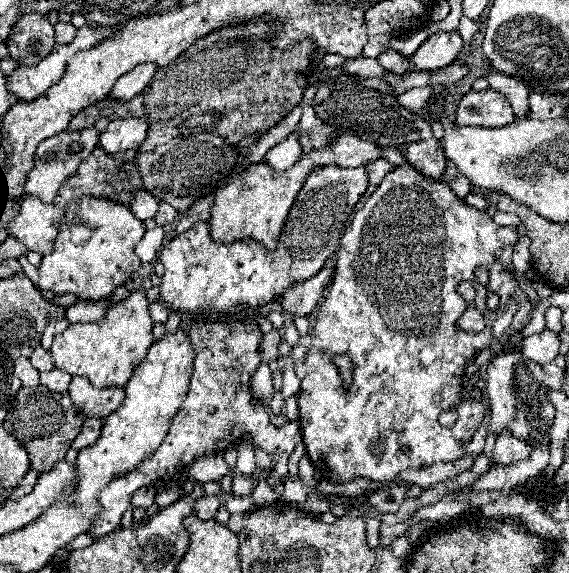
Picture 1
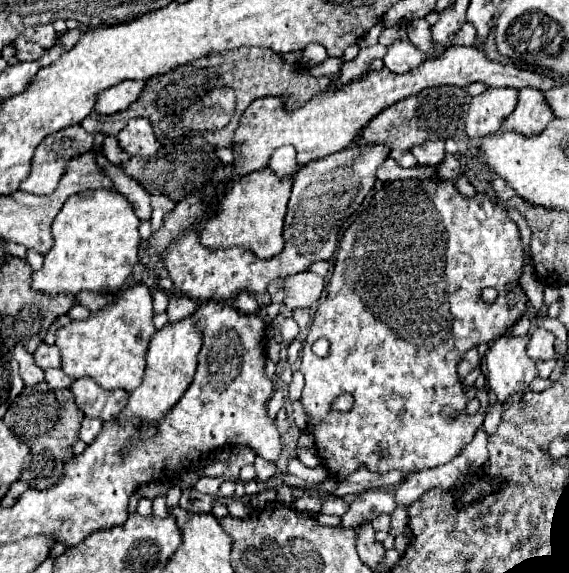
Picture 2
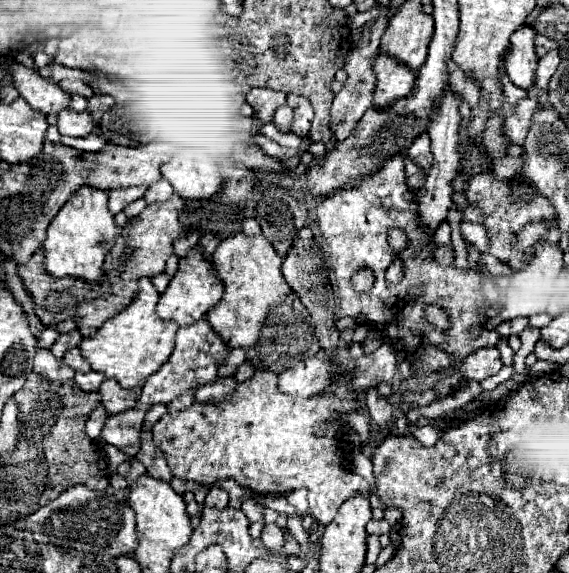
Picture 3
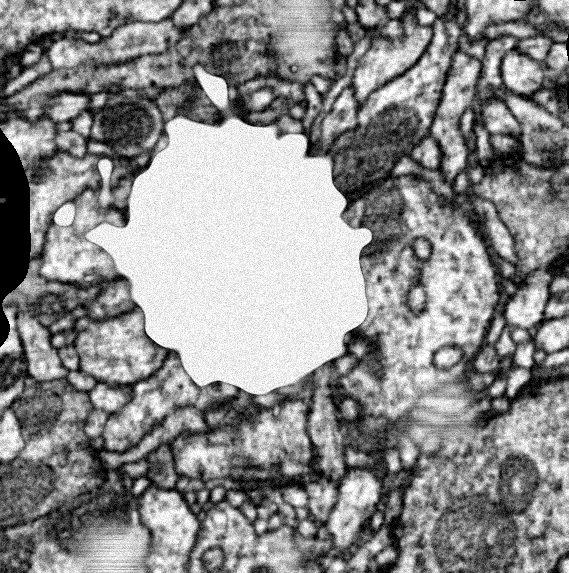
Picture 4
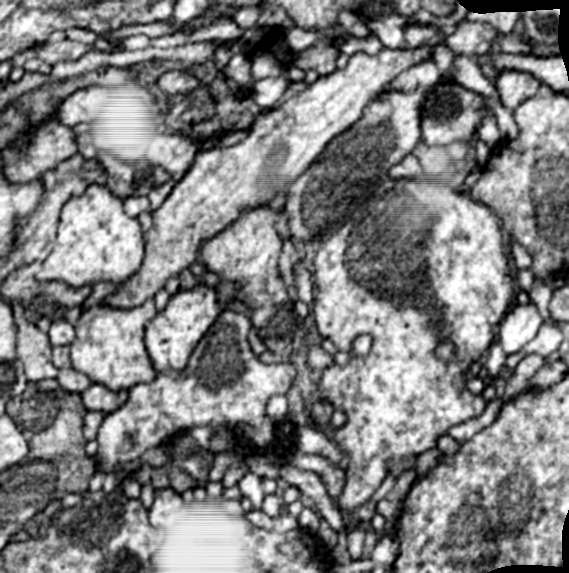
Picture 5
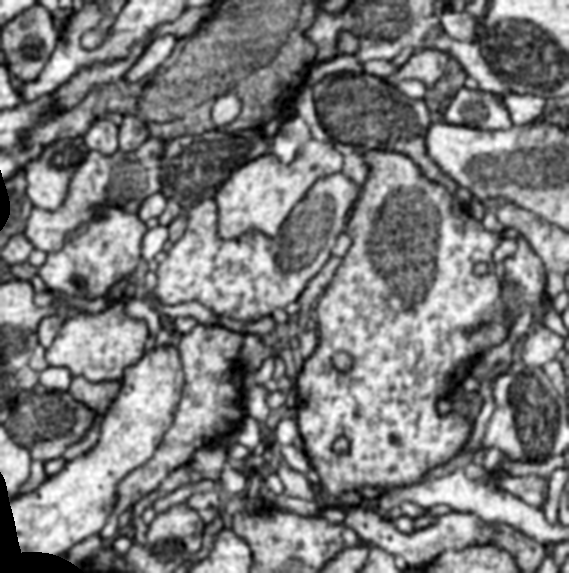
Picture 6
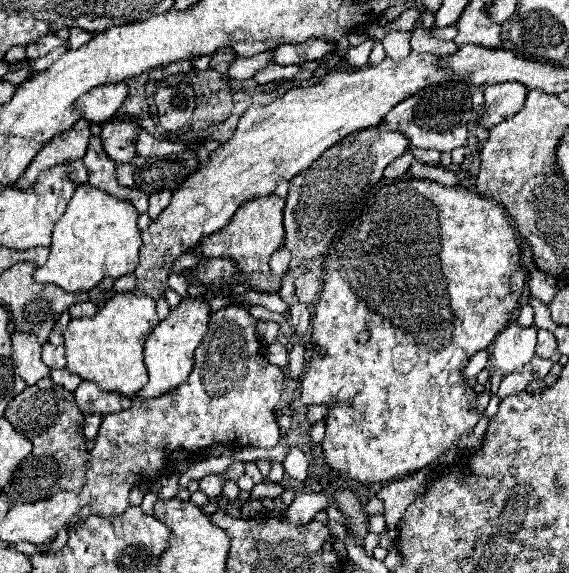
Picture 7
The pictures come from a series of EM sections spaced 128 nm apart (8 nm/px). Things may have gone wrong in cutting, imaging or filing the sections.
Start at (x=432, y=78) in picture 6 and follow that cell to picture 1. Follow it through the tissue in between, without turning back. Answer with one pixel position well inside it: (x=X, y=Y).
(x=440, y=50)

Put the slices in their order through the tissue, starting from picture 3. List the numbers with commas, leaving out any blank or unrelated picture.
3, 4, 5, 7, 2, 1, 6

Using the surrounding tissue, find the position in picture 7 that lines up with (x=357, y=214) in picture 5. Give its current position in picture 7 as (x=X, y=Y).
(x=357, y=214)

